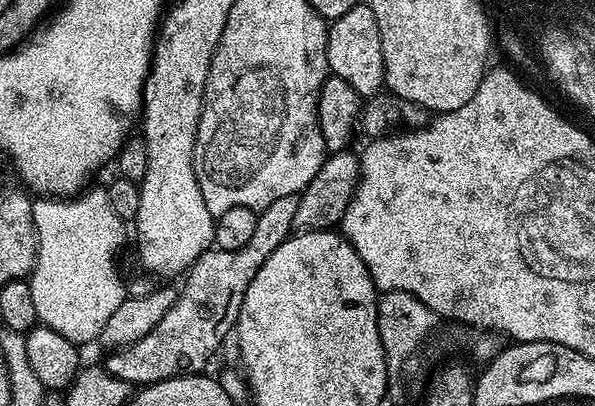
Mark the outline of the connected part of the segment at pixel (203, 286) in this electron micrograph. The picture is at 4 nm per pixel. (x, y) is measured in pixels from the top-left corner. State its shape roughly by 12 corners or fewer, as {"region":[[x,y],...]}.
{"region":[[299,195],[257,214],[242,249],[202,252],[166,317],[109,350],[133,385],[203,372],[233,334]]}

